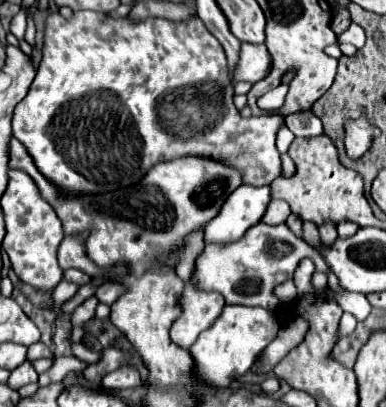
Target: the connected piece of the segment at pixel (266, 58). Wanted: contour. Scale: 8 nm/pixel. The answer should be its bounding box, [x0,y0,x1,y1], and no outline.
[233,43,271,83]

